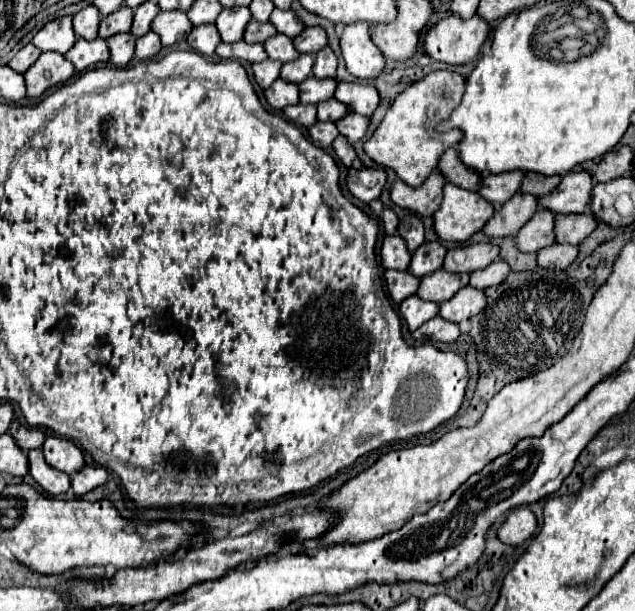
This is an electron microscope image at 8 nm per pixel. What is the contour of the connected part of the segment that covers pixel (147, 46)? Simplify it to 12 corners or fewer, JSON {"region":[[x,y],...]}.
{"region":[[150,31],[136,39],[138,61],[158,55],[158,35]]}

